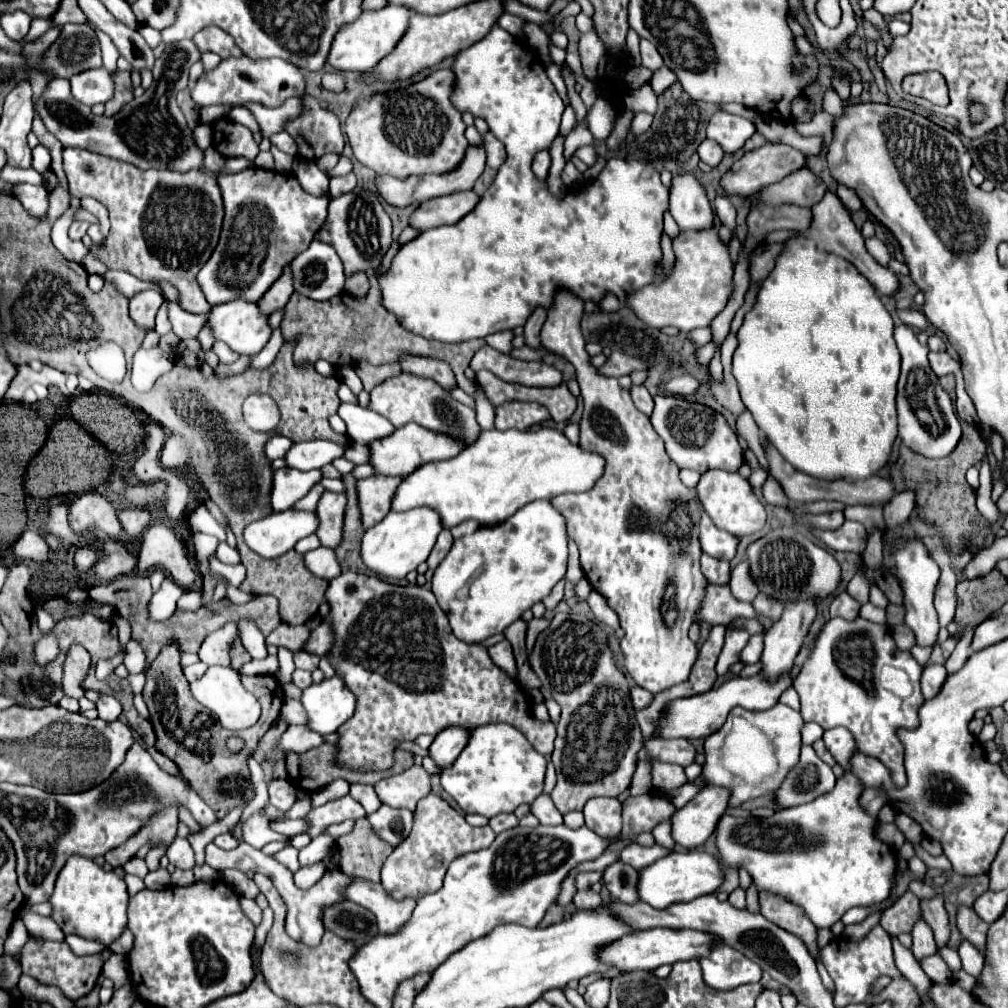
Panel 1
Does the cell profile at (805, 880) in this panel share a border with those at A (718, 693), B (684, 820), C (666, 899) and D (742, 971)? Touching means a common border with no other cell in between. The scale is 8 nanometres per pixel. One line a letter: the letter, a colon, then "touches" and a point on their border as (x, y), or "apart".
A: apart
B: touches (716, 822)
C: touches (719, 862)
D: apart

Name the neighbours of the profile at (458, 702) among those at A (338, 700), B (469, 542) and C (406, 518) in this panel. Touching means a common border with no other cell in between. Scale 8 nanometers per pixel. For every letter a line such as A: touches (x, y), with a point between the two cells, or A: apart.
A: touches (354, 696)
B: touches (448, 620)
C: touches (381, 577)

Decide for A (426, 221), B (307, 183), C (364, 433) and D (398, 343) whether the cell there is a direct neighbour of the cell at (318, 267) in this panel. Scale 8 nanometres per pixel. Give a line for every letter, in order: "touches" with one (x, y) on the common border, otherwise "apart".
A: apart
B: apart
C: apart
D: touches (316, 299)

